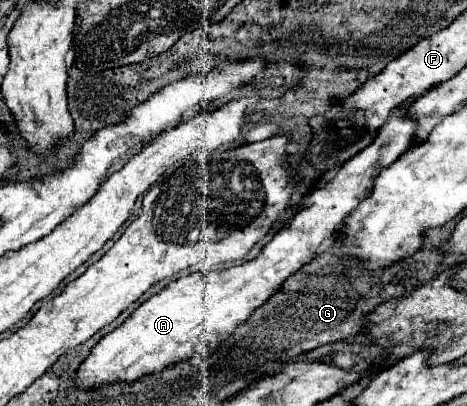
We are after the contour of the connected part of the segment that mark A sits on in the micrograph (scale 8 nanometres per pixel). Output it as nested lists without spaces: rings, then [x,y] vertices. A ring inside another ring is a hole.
[[[404,107],[392,111],[376,139],[356,157],[346,161],[322,189],[312,191],[290,221],[290,227],[282,227],[252,261],[224,271],[178,277],[160,293],[148,297],[120,327],[116,327],[114,333],[108,333],[98,341],[82,367],[78,367],[76,387],[90,389],[108,383],[134,383],[146,375],[160,373],[170,365],[188,361],[206,349],[218,349],[238,325],[248,321],[260,303],[266,303],[282,287],[292,273],[312,261],[316,247],[332,237],[346,215],[350,215],[350,211],[370,195],[372,183],[380,171],[412,147],[414,127],[416,123],[406,117]]]

